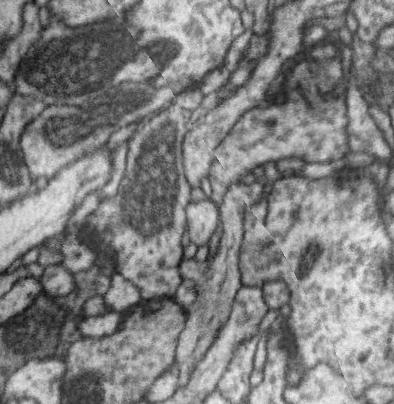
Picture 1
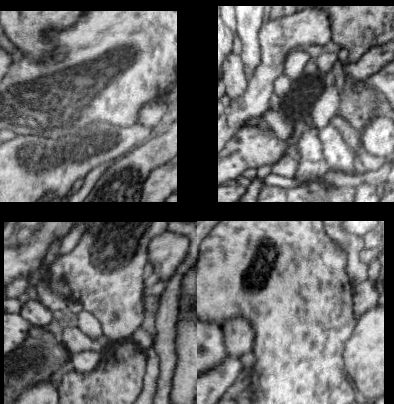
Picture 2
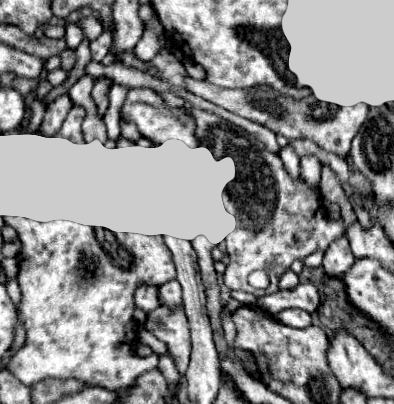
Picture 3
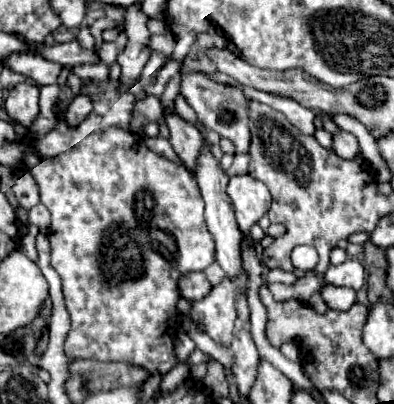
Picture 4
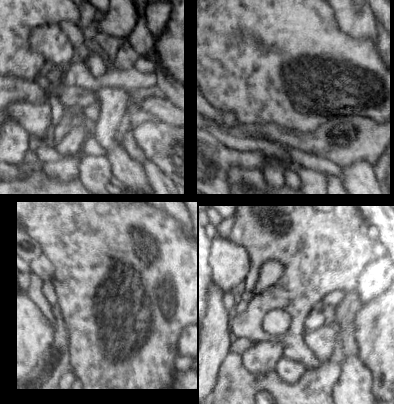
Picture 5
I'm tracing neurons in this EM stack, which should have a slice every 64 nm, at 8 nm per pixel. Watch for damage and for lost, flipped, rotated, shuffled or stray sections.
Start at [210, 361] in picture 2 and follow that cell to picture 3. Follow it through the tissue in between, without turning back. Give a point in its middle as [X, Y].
[169, 295]

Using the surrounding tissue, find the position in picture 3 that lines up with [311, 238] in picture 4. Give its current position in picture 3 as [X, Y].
[266, 263]

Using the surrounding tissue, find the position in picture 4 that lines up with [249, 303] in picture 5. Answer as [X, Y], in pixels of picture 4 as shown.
[275, 235]

